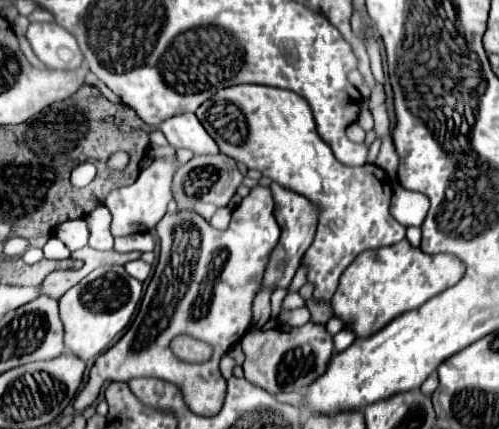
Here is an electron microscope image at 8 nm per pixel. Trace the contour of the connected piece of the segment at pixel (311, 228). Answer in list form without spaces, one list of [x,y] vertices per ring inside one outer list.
[[[276,183],[270,185],[270,191],[272,191],[272,197],[274,197],[274,203],[276,203],[276,221],[282,229],[282,237],[280,237],[276,249],[270,255],[270,261],[268,261],[268,267],[264,271],[264,279],[262,279],[262,289],[268,287],[268,289],[276,291],[276,289],[288,289],[294,273],[300,267],[300,261],[302,261],[306,249],[314,241],[318,211],[306,197],[302,197],[298,193],[292,193],[288,189],[282,189]]]

